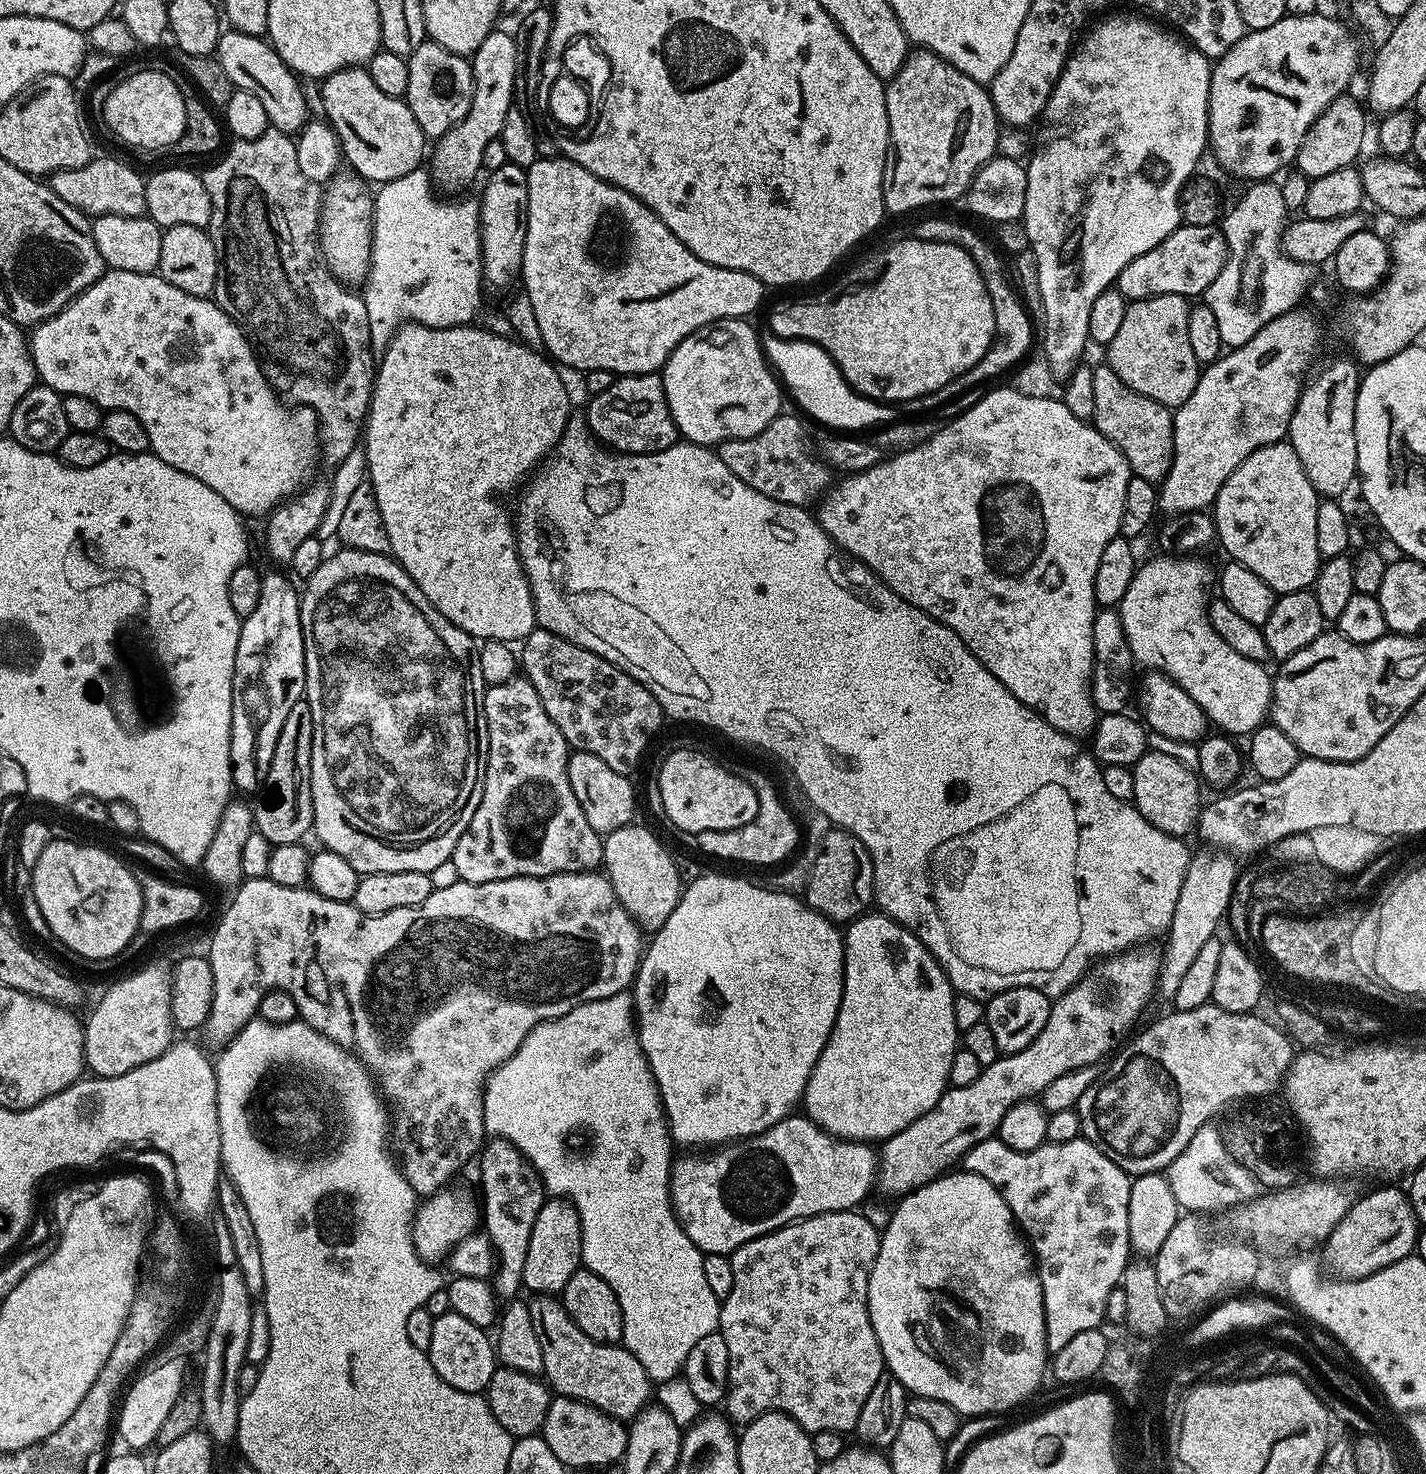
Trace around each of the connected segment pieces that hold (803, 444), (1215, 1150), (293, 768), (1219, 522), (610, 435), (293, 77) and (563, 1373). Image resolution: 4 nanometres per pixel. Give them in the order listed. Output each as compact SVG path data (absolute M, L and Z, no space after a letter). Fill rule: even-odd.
M778 415L766 430L762 430L762 434L754 434L754 438L722 442L718 445L718 454L727 468L746 482L746 486L754 486L758 494L766 494L790 506L808 508L812 503L815 505L834 484L833 469L817 449L816 452L812 449L808 432L796 416Z
M1216 1126L1200 1128L1198 1134L1190 1138L1186 1150L1182 1150L1182 1154L1178 1154L1178 1158L1168 1165L1166 1175L1170 1190L1174 1190L1174 1198L1184 1212L1217 1214L1223 1208L1232 1210L1245 1205L1258 1195L1256 1180L1232 1157L1223 1131Z
M301 698L290 714L286 714L286 723L278 742L274 746L274 758L270 770L262 781L264 797L254 808L254 828L267 838L272 846L277 844L299 844L304 835L313 831L312 791L310 790L310 766L312 765L312 739L314 722L310 714L307 699Z
M1281 442L1262 446L1254 450L1234 474L1230 474L1222 490L1218 490L1214 505L1216 540L1232 555L1229 557L1235 563L1246 566L1246 570L1254 570L1273 592L1283 594L1311 589L1322 563L1317 543L1319 504L1318 493L1314 486L1310 486L1310 478L1306 478L1306 470L1302 470L1302 462L1298 462L1298 454L1292 445Z
M655 372L613 379L610 390L602 390L602 394L592 396L589 401L586 411L589 433L617 453L657 452L677 443L678 433L666 402L664 381Z
M228 30L221 35L214 56L236 90L255 94L262 101L271 127L277 128L279 132L296 134L309 123L310 113L297 73L284 65L267 39Z
M536 1294L531 1299L527 1306L542 1346L542 1376L555 1395L580 1400L621 1422L631 1421L649 1407L654 1382L630 1349L620 1344L595 1344L590 1337L582 1334L582 1330L578 1330L555 1295Z

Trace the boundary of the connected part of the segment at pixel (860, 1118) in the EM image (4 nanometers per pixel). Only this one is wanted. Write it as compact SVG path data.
M872 915L858 916L843 929L844 989L842 990L842 1002L838 1006L838 1018L834 1022L834 1030L830 1030L830 1038L810 1074L802 1101L803 1111L808 1119L818 1127L842 1140L861 1142L886 1141L894 1134L906 1130L906 1126L910 1126L910 1122L922 1118L922 1114L926 1114L926 1110L935 1106L938 1098L942 1098L945 1088L949 1087L950 1062L954 1062L954 1054L958 1047L958 1033L954 1022L954 989L948 980L948 975L944 973L940 963L930 955L928 947L909 928L902 927L897 920L892 920L889 916Z

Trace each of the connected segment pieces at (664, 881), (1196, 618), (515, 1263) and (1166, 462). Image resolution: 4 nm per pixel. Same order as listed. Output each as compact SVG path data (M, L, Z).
M640 822L607 833L603 842L602 868L624 909L636 919L641 929L655 930L662 927L666 918L674 914L674 906L678 906L682 891L678 870L672 861L673 853L667 852L663 842L650 829L643 828Z
M1171 554L1161 555L1161 560L1141 563L1130 582L1130 590L1118 606L1122 630L1126 630L1126 642L1130 642L1133 661L1137 665L1145 664L1148 670L1164 672L1171 677L1182 690L1194 698L1207 719L1217 724L1221 733L1233 738L1244 738L1256 731L1269 719L1272 706L1273 673L1264 669L1259 660L1242 658L1238 650L1226 646L1222 638L1210 626L1208 617L1209 597L1204 597L1204 566L1198 558L1177 558Z
M492 1138L479 1153L480 1192L484 1195L482 1228L496 1254L496 1267L490 1283L499 1299L507 1302L521 1295L526 1270L526 1250L530 1247L530 1234L534 1231L534 1218L542 1210L546 1193L540 1176L520 1151L508 1140Z
M1100 363L1093 367L1094 374L1094 414L1091 423L1103 434L1126 458L1132 468L1132 475L1146 478L1151 484L1159 485L1172 465L1174 454L1174 426L1172 425L1173 409L1130 390L1118 374Z

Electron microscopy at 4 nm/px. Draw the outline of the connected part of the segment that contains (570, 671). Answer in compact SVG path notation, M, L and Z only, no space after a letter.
M537 626L522 641L521 648L524 649L518 652L519 667L538 690L550 722L562 730L569 749L594 754L623 776L632 774L652 735L666 720L654 694L618 666L545 628Z

